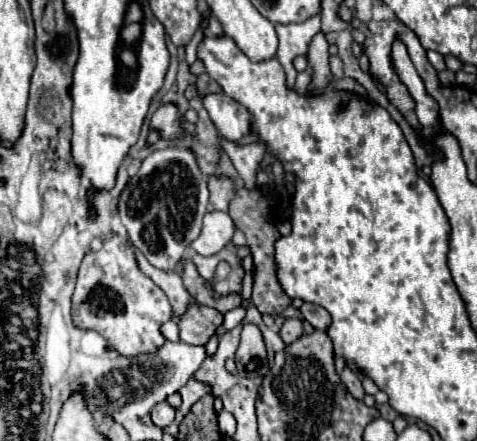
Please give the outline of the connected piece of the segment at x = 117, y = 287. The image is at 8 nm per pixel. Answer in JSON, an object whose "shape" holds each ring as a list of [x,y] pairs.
{"shape":[[[111,233],[99,251],[89,251],[79,267],[71,299],[73,323],[79,329],[93,329],[105,337],[107,349],[123,357],[155,353],[163,347],[161,325],[173,315],[167,295],[139,269],[135,249],[127,235]]]}

